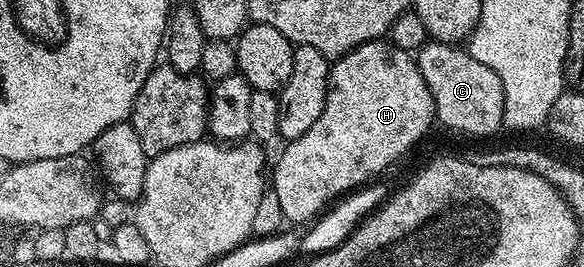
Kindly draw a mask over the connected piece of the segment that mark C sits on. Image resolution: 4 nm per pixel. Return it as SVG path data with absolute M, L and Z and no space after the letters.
M428 40L417 54L419 70L433 95L438 124L464 133L467 137L491 137L504 128L505 91L497 71L489 71L485 63L477 63L466 48Z

